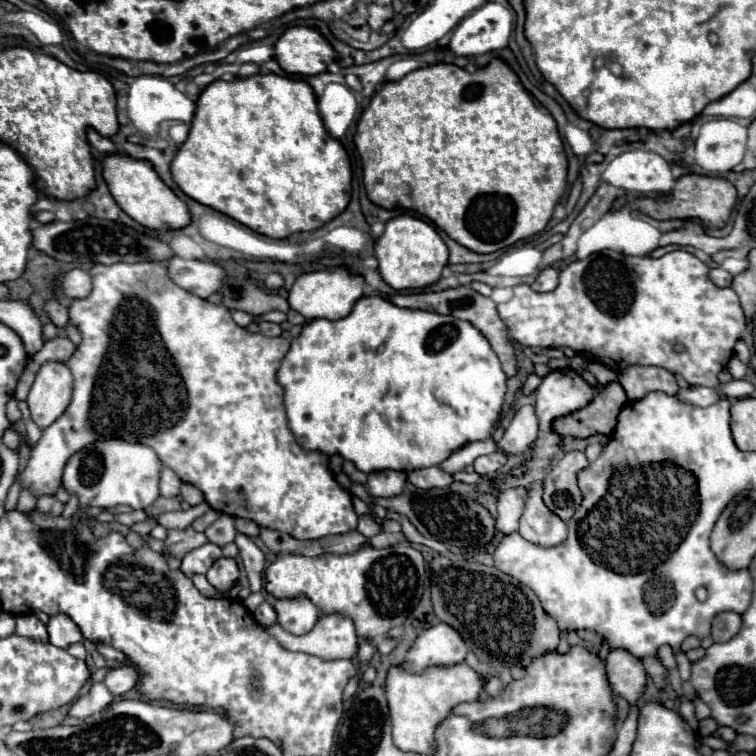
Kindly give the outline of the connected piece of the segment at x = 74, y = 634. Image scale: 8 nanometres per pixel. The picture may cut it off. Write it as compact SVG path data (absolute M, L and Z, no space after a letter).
M55 614L49 618L47 634L49 634L49 642L57 648L69 648L71 644L83 638L79 628L65 614Z

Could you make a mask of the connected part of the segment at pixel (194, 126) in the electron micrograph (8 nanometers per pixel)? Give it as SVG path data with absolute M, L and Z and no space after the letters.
M255 74L255 76L245 78L245 80L241 80L241 78L235 78L231 82L215 80L213 84L209 84L197 100L197 110L195 110L195 116L193 116L193 122L191 122L189 138L185 140L185 144L179 148L177 156L173 158L171 174L173 174L175 184L189 198L193 198L199 204L209 206L209 208L237 220L239 224L251 228L257 234L263 234L263 236L269 236L269 238L275 238L275 240L289 238L295 232L303 232L303 230L307 232L307 230L321 228L325 222L339 216L347 208L349 198L351 198L351 166L349 166L347 152L345 152L345 148L341 146L339 140L333 140L325 132L323 120L321 120L319 110L317 110L317 98L315 98L313 88L309 88L309 84L303 82L303 80L289 78L289 76L277 76L277 74Z

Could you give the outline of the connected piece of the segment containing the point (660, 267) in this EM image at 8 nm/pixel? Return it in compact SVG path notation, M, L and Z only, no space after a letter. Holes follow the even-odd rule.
M605 250L571 262L559 274L559 286L553 292L539 294L527 284L515 286L513 298L499 304L499 316L521 346L573 348L587 362L601 362L615 372L627 366L661 366L673 374L681 374L691 386L717 388L717 374L733 355L733 346L745 330L745 316L737 294L731 288L717 288L707 274L709 266L683 250L667 252L661 258L637 258ZM677 344L685 350L675 352Z

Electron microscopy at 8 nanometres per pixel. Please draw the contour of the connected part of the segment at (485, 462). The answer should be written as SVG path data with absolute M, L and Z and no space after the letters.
M493 452L493 454L487 454L487 456L475 458L473 468L479 474L495 474L495 472L499 472L503 468L505 462L507 462L507 456L501 456L499 452Z

